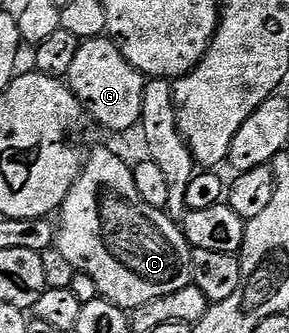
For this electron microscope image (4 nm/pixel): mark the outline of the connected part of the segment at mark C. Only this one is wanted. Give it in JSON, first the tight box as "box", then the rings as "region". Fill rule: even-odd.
{"box":[55,146,193,312],"region":[[[101,146],[98,150],[91,151],[89,158],[87,154],[68,191],[67,200],[59,206],[61,226],[59,222],[55,246],[63,252],[63,256],[67,256],[67,260],[71,260],[77,271],[95,280],[95,288],[100,297],[114,302],[120,310],[132,312],[147,304],[147,300],[159,300],[159,296],[171,296],[171,292],[179,292],[179,288],[193,285],[193,250],[185,239],[185,233],[165,210],[155,208],[141,199],[139,188],[135,188],[133,166],[125,163],[115,151]]]}

